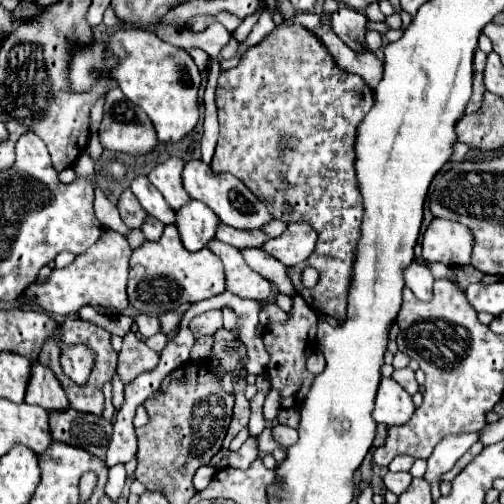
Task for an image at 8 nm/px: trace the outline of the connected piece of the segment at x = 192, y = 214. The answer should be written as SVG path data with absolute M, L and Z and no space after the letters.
M190 199L180 211L176 211L176 227L180 239L188 251L198 251L214 237L218 217L200 201Z

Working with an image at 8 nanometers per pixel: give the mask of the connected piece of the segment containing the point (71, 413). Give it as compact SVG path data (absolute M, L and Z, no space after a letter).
M68 407L68 411L52 411L48 417L54 441L86 449L96 457L104 457L106 449L100 451L100 445L106 447L110 443L112 423L98 415L80 413L72 407Z

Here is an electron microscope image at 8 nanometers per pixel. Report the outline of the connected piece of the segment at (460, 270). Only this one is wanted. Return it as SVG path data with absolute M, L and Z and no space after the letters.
M464 265L464 267L452 267L452 271L454 271L454 275L456 275L456 285L458 285L460 289L466 289L470 283L480 281L480 279L484 277L482 273L478 273L476 269L472 269L470 265Z

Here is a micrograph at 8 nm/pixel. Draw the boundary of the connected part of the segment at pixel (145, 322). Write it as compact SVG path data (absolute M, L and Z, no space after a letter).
M136 315L134 321L138 325L138 331L144 337L152 337L152 335L160 333L160 319L158 317L152 317L152 315Z

